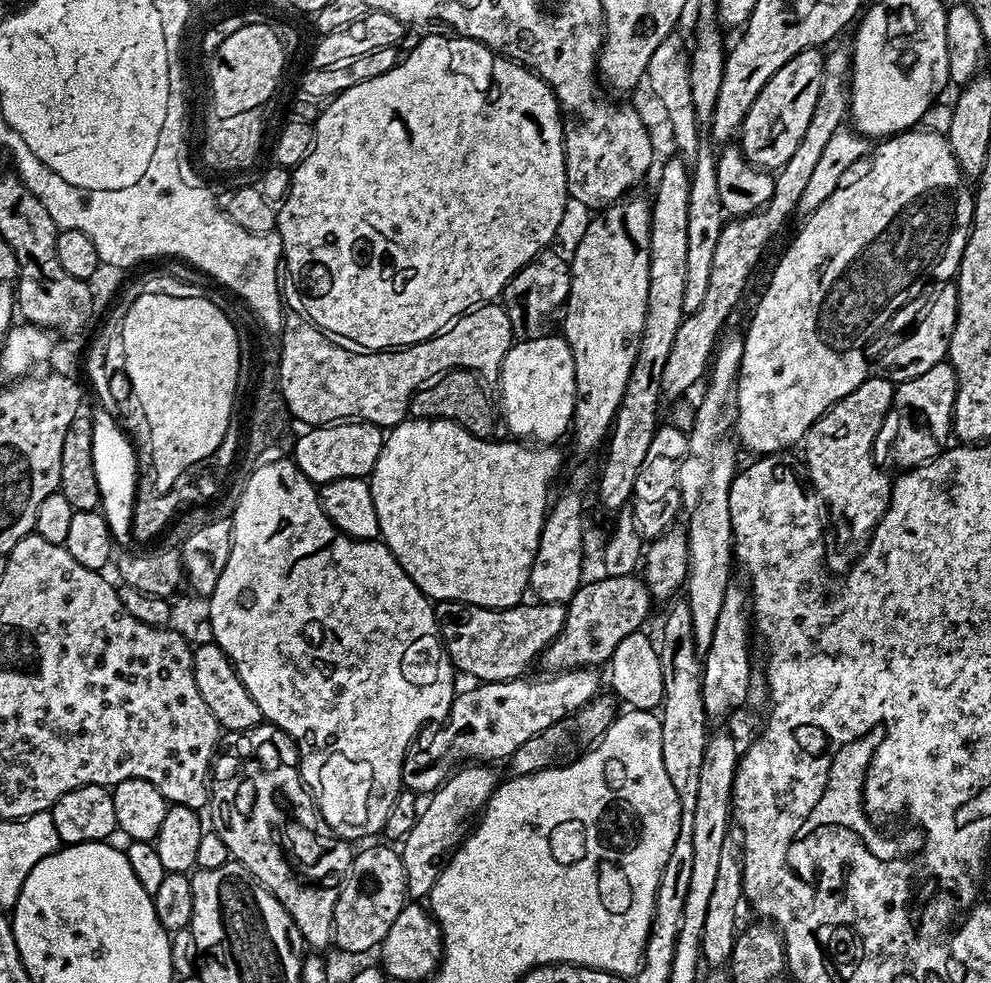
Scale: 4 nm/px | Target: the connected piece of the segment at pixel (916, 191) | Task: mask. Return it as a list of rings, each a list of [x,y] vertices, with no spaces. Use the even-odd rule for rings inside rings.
[[[909,130],[898,132],[895,136],[890,136],[879,141],[880,144],[871,153],[872,161],[868,164],[868,169],[861,174],[857,180],[849,179],[841,183],[839,188],[818,206],[818,210],[807,213],[804,225],[800,228],[800,233],[788,244],[788,249],[780,256],[780,261],[776,264],[776,269],[772,272],[772,277],[768,280],[768,285],[764,288],[764,293],[760,296],[760,301],[756,304],[756,309],[752,312],[752,321],[748,324],[748,332],[743,333],[744,349],[742,350],[742,362],[740,363],[740,373],[736,379],[736,426],[734,436],[741,445],[745,444],[752,454],[772,454],[780,452],[783,448],[792,448],[803,441],[804,436],[810,430],[810,426],[823,412],[828,411],[830,406],[834,406],[846,394],[858,390],[862,382],[868,379],[870,369],[868,360],[864,357],[864,347],[887,326],[892,320],[892,315],[899,308],[904,308],[908,304],[911,296],[920,296],[924,292],[927,284],[932,284],[935,280],[951,281],[956,273],[960,271],[960,259],[966,250],[968,235],[972,229],[972,206],[974,203],[974,192],[967,188],[966,177],[960,171],[958,162],[950,150],[947,139],[939,132],[931,130]],[[788,424],[784,428],[784,437],[779,440],[776,435],[780,432],[780,427]]]

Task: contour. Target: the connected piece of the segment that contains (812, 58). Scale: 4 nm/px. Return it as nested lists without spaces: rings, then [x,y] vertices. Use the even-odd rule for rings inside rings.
[[[819,47],[802,50],[790,58],[790,62],[786,62],[786,66],[782,66],[782,70],[778,70],[778,74],[774,74],[774,78],[770,78],[756,95],[756,101],[750,106],[738,133],[738,147],[755,168],[778,170],[790,162],[794,150],[798,150],[798,142],[802,134],[806,134],[806,126],[810,126],[810,114],[814,114],[814,102],[818,102],[818,94],[822,90],[824,57],[825,53]]]

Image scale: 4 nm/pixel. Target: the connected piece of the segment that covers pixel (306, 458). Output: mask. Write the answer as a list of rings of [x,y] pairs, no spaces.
[[[363,420],[312,426],[297,438],[294,459],[300,472],[317,486],[338,478],[368,478],[378,462],[378,454],[382,454],[385,435],[385,429],[376,424],[366,424]]]

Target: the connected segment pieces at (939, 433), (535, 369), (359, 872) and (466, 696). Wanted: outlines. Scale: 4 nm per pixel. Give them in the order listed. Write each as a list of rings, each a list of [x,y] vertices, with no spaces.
[[[947,362],[930,366],[926,374],[918,374],[918,378],[910,378],[904,384],[895,385],[892,393],[892,411],[889,412],[876,436],[875,459],[883,462],[892,457],[894,454],[892,444],[898,444],[900,432],[908,432],[908,436],[912,436],[912,460],[917,460],[914,462],[914,468],[940,455],[953,435],[952,415],[957,390],[956,372]]]
[[[538,334],[513,343],[500,367],[498,383],[500,383],[500,410],[502,418],[513,437],[520,440],[536,438],[537,443],[552,444],[560,436],[567,435],[571,427],[573,410],[576,408],[576,371],[574,370],[573,352],[563,335],[544,336]]]
[[[379,843],[361,852],[359,849],[353,855],[352,865],[348,867],[348,874],[339,887],[332,919],[332,938],[335,947],[340,947],[344,952],[379,949],[390,926],[394,926],[394,918],[398,918],[406,903],[408,887],[400,853],[387,843]]]
[[[574,668],[541,675],[541,680],[517,678],[493,684],[480,682],[472,686],[476,688],[457,691],[452,697],[448,719],[437,727],[440,729],[429,738],[428,745],[425,748],[413,747],[404,756],[401,785],[410,792],[431,794],[453,775],[455,764],[503,761],[512,756],[514,750],[530,742],[534,734],[591,702],[601,691],[598,673],[591,668]]]

